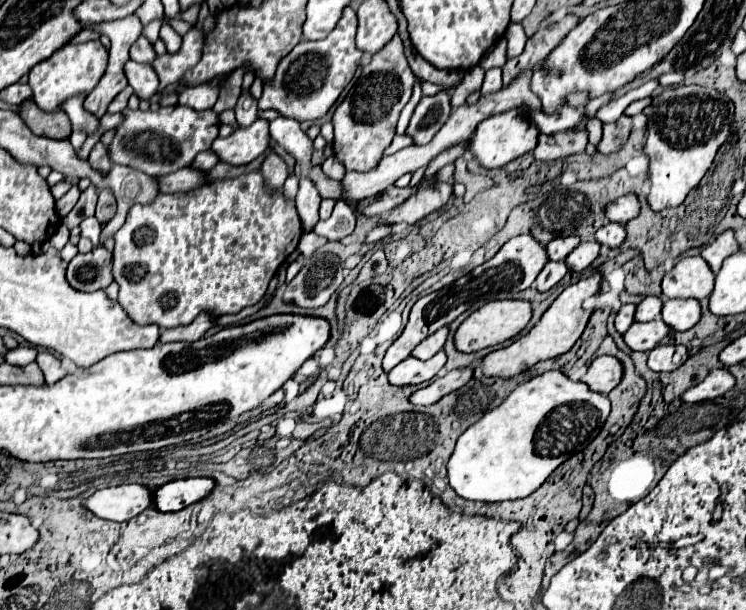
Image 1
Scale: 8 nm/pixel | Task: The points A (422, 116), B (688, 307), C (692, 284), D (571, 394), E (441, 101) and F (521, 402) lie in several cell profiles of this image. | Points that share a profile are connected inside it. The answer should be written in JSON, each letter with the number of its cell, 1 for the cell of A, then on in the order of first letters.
{"A":1,"B":2,"C":3,"D":4,"E":1,"F":4}

